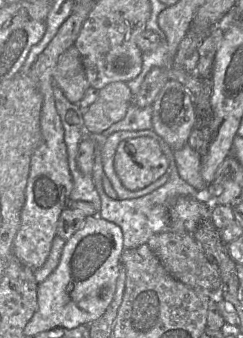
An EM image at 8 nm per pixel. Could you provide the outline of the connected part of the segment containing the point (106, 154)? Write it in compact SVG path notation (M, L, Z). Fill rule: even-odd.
M85 130L84 136L91 139L95 147L97 146L101 149L101 159L104 173L106 177L109 179L114 190L116 191L118 199L127 200L142 197L153 192L154 190L156 190L157 188L159 188L167 182L170 175L169 169L158 180L151 183L147 187L135 191L128 190L121 183L114 168L114 158L116 149L121 141L129 138L148 136L155 139L157 142L160 142L160 139L153 132L146 130L117 131L106 137L102 135L102 133L90 133Z

